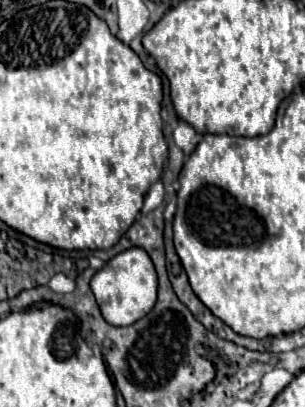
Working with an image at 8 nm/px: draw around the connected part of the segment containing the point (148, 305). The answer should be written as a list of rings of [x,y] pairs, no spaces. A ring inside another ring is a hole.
[[[130,248],[114,256],[110,262],[106,262],[106,266],[94,274],[90,288],[108,324],[132,326],[134,322],[138,322],[138,318],[144,318],[154,308],[158,292],[158,276],[146,250]]]

